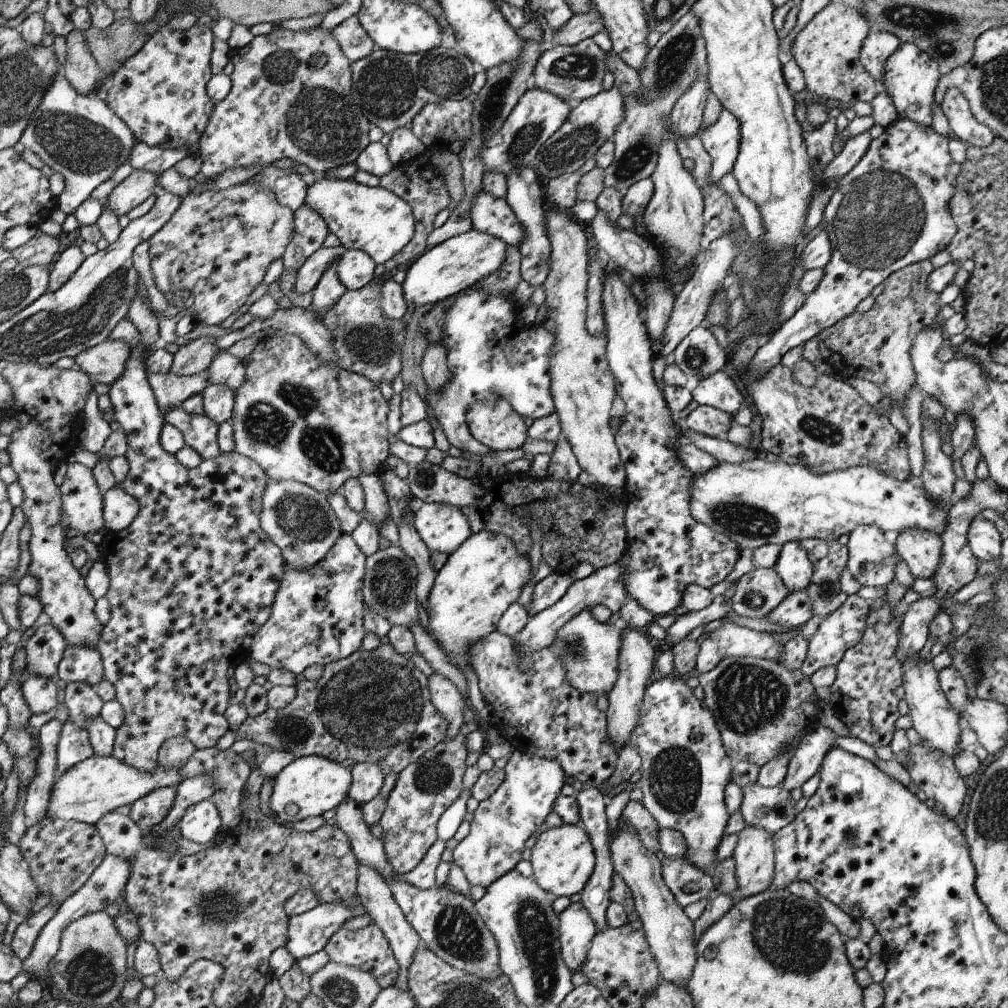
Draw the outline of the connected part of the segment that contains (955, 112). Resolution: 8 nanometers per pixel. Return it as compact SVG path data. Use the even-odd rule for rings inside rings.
M950 87L940 105L948 119L950 133L967 146L988 146L996 138L985 124L973 116L968 99L959 88Z

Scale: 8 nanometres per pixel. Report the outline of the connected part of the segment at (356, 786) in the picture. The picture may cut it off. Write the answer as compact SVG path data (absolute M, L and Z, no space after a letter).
M359 763L351 767L350 770L352 775L348 791L350 799L363 805L378 796L385 777L380 766L374 763Z

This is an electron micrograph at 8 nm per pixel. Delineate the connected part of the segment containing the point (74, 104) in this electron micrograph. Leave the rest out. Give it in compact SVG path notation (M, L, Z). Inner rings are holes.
M62 73L55 74L55 80L47 88L42 101L31 116L30 124L23 130L23 136L20 142L25 148L32 150L34 154L40 156L40 160L44 164L48 164L54 172L60 172L65 178L65 189L62 194L57 197L57 208L63 210L67 215L74 214L88 198L92 191L99 185L111 178L112 173L119 168L120 165L128 162L131 154L131 148L138 141L132 131L128 128L127 123L123 121L110 107L108 100L102 101L96 95L96 91L92 91L86 96L80 95L79 91L71 85L71 82Z

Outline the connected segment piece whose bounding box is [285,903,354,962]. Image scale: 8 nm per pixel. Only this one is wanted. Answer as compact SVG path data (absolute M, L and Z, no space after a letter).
M320 903L291 918L285 947L296 962L312 956L324 949L330 937L352 917L351 909L342 903Z

